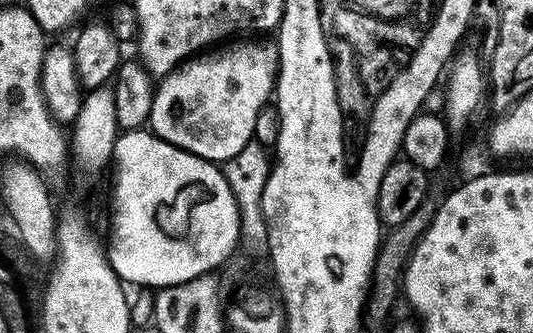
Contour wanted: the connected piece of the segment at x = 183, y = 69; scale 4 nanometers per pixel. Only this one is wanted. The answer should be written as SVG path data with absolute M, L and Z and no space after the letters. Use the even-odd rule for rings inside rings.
M238 39L235 45L223 44L221 47L203 51L182 62L168 76L157 82L154 102L148 111L149 128L160 139L202 157L206 161L221 163L232 159L240 147L251 141L260 111L271 100L278 79L277 44L265 45L262 39Z

